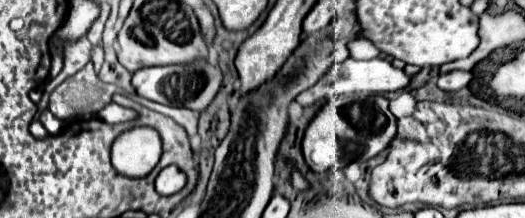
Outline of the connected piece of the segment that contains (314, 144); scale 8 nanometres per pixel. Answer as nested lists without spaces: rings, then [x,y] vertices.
[[[381,94],[333,96],[311,120],[303,138],[303,156],[313,172],[343,168],[349,162],[365,162],[389,146],[397,134],[397,118],[389,112],[389,100]]]

